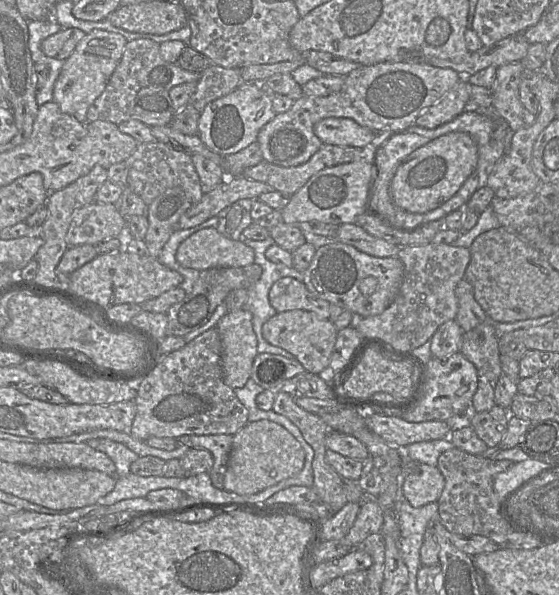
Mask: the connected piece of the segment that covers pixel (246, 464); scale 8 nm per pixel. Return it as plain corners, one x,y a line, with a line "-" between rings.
270,420
247,423
234,436
224,476
224,489
240,495
256,494
296,476
305,464
305,451
282,425

